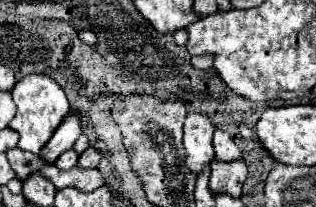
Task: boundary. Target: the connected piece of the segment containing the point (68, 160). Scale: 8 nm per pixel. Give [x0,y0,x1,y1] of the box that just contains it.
[57,149,79,169]

